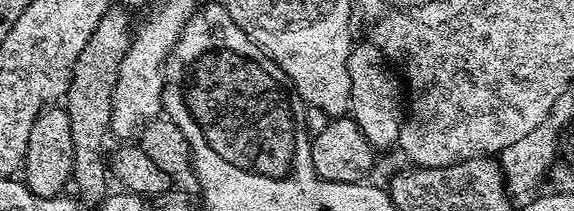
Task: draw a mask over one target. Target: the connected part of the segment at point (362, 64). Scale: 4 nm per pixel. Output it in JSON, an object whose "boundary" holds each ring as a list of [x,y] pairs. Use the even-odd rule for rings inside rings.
{"boundary":[[[363,41],[362,44],[351,46],[348,65],[348,77],[350,78],[350,110],[349,114],[358,122],[362,132],[375,149],[382,147],[394,147],[398,142],[398,134],[402,128],[404,118],[404,83],[399,72],[388,62],[380,48],[374,43]]]}

